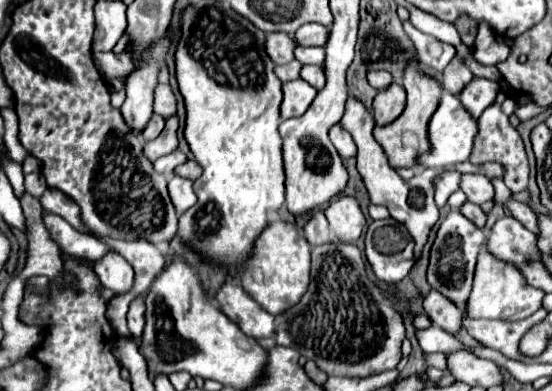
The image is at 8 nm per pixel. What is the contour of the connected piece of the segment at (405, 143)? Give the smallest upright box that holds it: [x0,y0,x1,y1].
[374,58,444,168]

